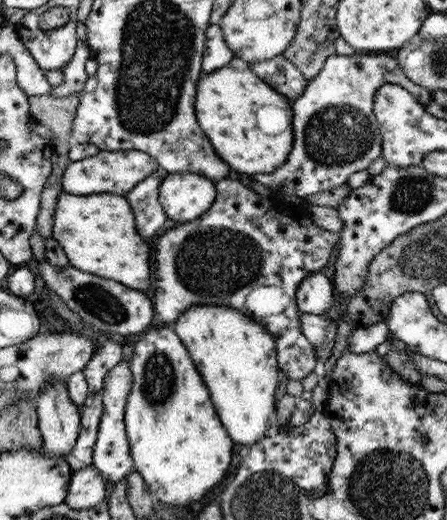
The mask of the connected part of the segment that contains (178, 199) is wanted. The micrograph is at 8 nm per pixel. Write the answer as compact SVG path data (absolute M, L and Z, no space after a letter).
M184 172L163 177L159 203L167 217L178 223L190 222L204 214L216 198L216 184L201 175Z

